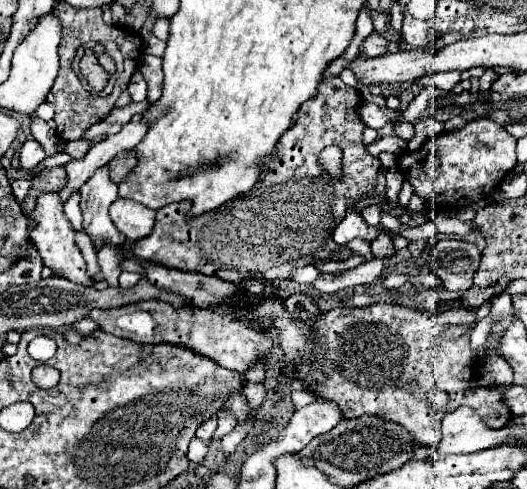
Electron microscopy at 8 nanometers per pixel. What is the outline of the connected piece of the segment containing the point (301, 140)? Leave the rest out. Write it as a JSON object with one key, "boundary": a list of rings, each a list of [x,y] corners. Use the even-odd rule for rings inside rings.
{"boundary":[[[339,77],[325,79],[317,95],[307,99],[297,113],[295,127],[285,131],[277,143],[277,149],[271,157],[263,159],[263,171],[251,187],[251,191],[223,203],[223,207],[191,217],[189,207],[191,201],[179,201],[165,205],[157,211],[157,221],[153,227],[153,233],[137,243],[133,243],[131,253],[139,259],[159,263],[165,267],[175,267],[181,271],[197,271],[203,275],[219,277],[223,281],[241,283],[247,279],[261,279],[261,281],[275,281],[275,279],[287,279],[293,269],[313,265],[321,259],[333,259],[339,245],[333,241],[333,229],[343,221],[347,213],[347,199],[361,201],[365,195],[375,193],[377,185],[377,171],[381,167],[379,159],[369,155],[365,143],[363,143],[363,129],[357,115],[357,107],[361,103],[361,95],[357,89],[345,85]],[[337,145],[343,149],[343,177],[341,181],[331,179],[323,173],[319,165],[319,153],[329,147]]]}

